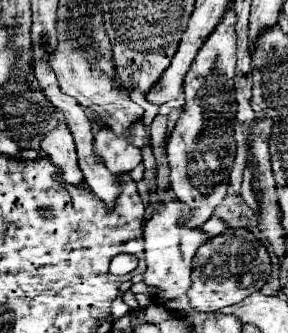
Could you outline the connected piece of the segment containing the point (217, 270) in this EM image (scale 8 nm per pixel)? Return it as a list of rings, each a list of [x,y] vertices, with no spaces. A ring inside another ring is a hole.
[[[232,230],[226,236],[210,238],[194,256],[190,306],[196,312],[216,312],[224,306],[242,302],[252,290],[260,290],[270,278],[272,266],[264,244],[248,230]]]

